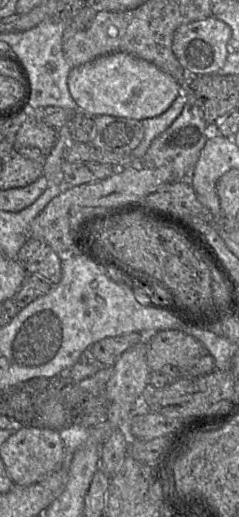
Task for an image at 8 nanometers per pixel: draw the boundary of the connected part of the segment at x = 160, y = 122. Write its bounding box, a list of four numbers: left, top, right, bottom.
[131,91,188,160]

